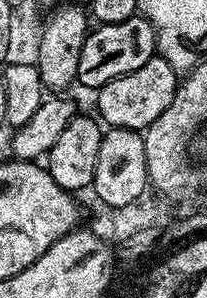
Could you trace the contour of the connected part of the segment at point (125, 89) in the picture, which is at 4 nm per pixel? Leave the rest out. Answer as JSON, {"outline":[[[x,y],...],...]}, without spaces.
{"outline":[[[158,55],[150,57],[148,61],[141,63],[141,67],[137,67],[137,71],[129,71],[129,75],[117,75],[117,79],[109,79],[109,83],[105,83],[97,90],[94,97],[95,105],[99,108],[99,113],[97,112],[98,120],[104,126],[113,129],[145,131],[169,108],[169,103],[173,103],[173,95],[179,89],[180,80],[180,74],[166,59]]]}

